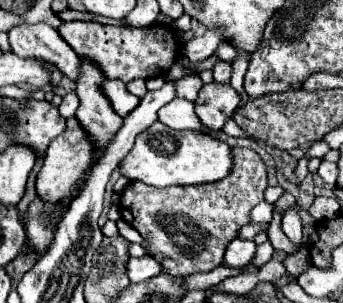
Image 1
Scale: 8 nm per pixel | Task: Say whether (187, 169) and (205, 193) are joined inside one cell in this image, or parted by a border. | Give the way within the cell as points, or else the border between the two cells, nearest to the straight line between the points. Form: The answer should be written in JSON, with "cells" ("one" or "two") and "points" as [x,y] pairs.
{"cells":"two","points":[[132,181],[140,181],[141,183],[164,189],[168,186],[200,185],[223,180],[228,176],[229,169],[231,169],[233,164],[231,148]]}

